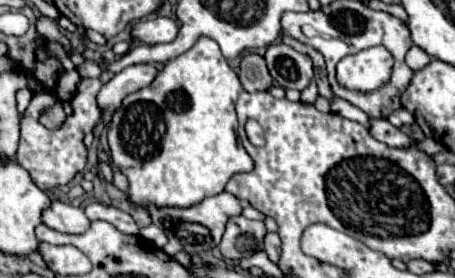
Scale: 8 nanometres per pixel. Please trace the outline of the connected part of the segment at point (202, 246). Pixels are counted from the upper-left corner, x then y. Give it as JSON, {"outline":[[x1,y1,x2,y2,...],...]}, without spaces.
{"outline":[[219,193,213,197,205,197,199,205,187,207,187,209,149,209,149,215,153,219,153,223,165,231,165,235,169,237,167,245,163,247,163,251,169,257,175,257,179,251,185,251,189,255,201,255,201,253,209,253,215,245,219,245,223,233,225,233,225,225,229,221,229,217,241,215,241,205,239,199,229,195,229,193]]}

